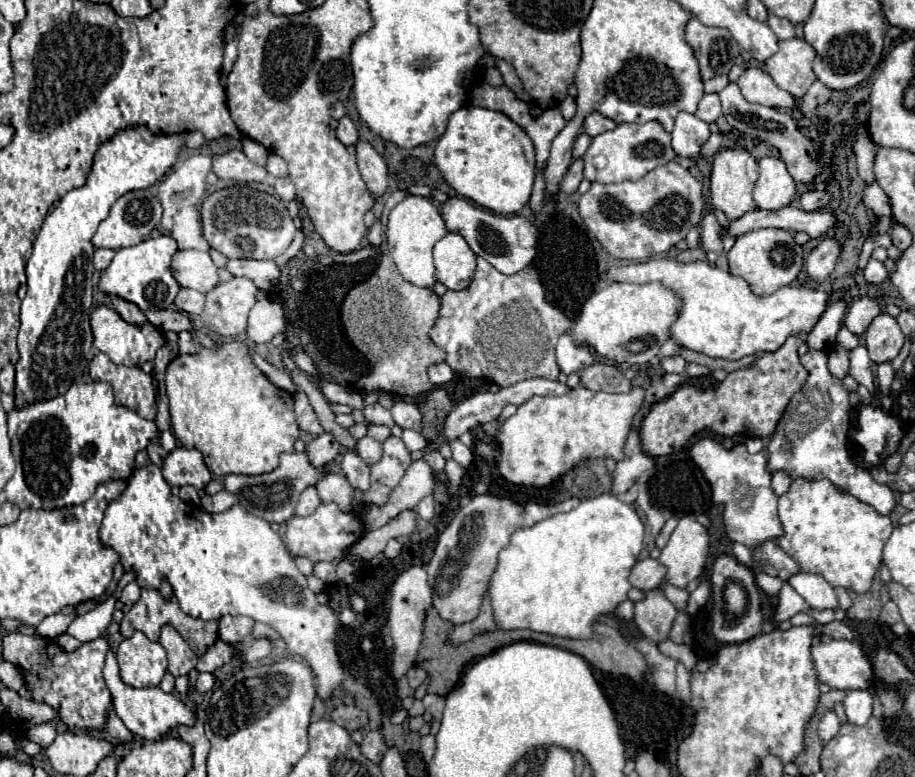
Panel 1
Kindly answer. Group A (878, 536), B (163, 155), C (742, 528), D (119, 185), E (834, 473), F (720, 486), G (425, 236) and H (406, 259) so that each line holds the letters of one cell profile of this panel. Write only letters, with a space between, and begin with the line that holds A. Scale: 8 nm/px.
A
B D
C F
E
G H

